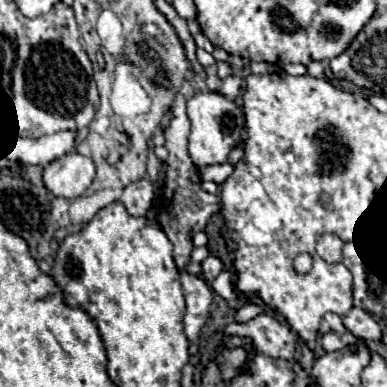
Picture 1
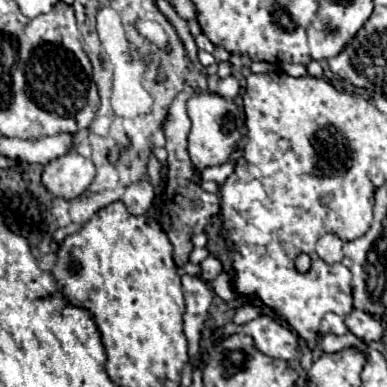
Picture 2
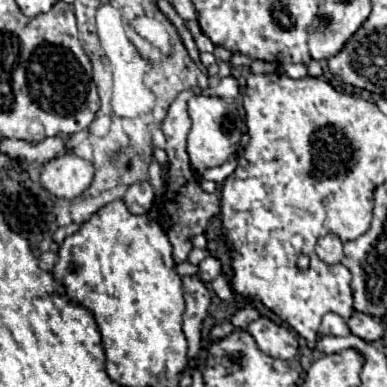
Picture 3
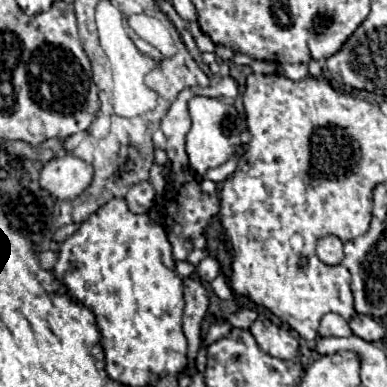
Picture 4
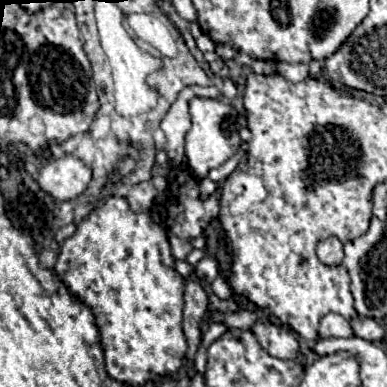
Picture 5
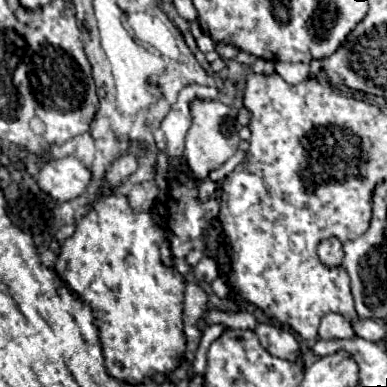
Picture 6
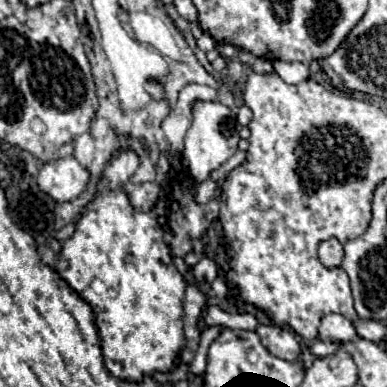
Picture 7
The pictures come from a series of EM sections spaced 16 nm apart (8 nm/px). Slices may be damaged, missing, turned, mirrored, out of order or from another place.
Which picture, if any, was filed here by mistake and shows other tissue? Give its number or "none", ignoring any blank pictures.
none

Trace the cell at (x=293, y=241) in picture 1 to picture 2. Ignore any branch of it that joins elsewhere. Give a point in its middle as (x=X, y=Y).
(x=314, y=156)

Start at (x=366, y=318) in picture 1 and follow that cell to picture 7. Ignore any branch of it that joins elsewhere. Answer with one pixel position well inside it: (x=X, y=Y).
(x=375, y=332)

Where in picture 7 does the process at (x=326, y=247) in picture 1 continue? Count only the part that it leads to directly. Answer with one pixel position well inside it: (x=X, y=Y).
(x=331, y=254)

